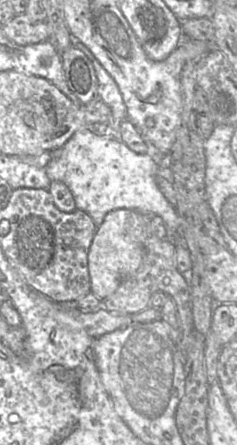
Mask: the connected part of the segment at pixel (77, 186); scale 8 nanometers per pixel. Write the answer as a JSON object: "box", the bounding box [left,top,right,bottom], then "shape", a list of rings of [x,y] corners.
{"box":[45,35,180,244],"shape":[[[72,35],[72,46],[79,49],[92,63],[98,80],[98,99],[111,109],[110,124],[113,136],[95,134],[83,127],[66,144],[50,153],[52,158],[45,167],[51,181],[64,183],[71,191],[76,208],[86,212],[99,227],[107,213],[116,209],[130,209],[159,216],[166,228],[167,240],[175,244],[175,233],[180,232],[180,217],[167,201],[157,184],[159,165],[156,153],[138,154],[120,139],[120,124],[126,119],[126,106],[119,87],[94,54]]]}

